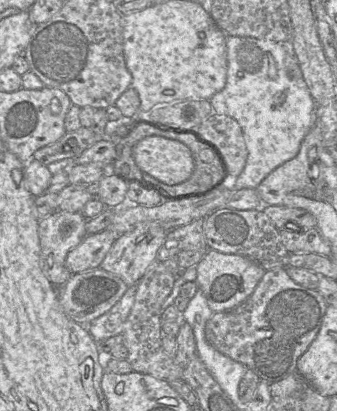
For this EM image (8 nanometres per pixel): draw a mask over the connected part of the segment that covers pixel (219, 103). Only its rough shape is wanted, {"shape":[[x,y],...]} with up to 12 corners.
{"shape":[[227,36],[209,102],[248,157],[234,191],[298,154],[317,104],[292,43]]}

